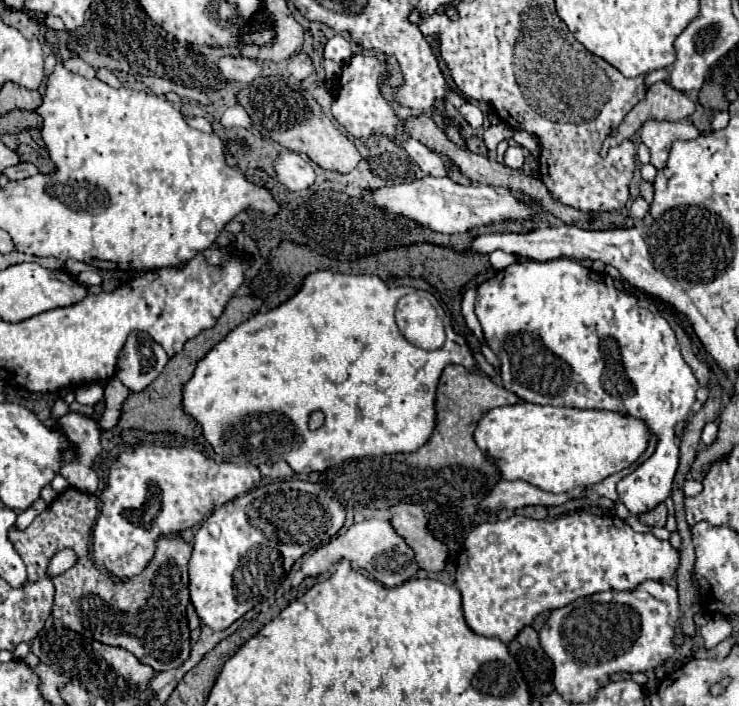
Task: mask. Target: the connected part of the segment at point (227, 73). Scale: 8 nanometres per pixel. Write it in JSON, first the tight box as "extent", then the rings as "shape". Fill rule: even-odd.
{"extent":[217,54,261,84],"shape":[[[227,54],[227,56],[219,58],[217,66],[227,80],[235,80],[235,82],[243,82],[243,84],[261,76],[261,64],[251,60],[251,58],[241,58],[241,56]]]}

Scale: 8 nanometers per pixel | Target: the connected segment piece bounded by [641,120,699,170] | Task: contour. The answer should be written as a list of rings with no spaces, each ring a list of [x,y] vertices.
[[[645,122],[641,128],[641,140],[651,150],[651,164],[661,170],[667,162],[671,144],[675,140],[693,140],[699,136],[699,130],[687,122]]]

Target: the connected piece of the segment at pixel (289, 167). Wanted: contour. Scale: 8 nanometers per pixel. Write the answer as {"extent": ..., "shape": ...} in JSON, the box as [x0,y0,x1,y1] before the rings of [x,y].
{"extent":[275,152,315,192],"shape":[[[295,152],[281,154],[275,160],[275,170],[277,170],[279,182],[285,184],[293,192],[307,190],[315,182],[315,172],[313,172],[311,164],[305,158],[301,158],[299,154],[295,154]]]}

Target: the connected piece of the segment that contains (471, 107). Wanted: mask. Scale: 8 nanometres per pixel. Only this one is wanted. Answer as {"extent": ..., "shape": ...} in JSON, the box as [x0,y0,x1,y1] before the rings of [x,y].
{"extent":[461,101,483,128],"shape":[[[466,101],[461,106],[461,114],[472,128],[478,128],[483,124],[483,113],[473,102]]]}

